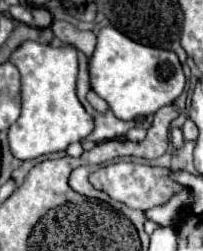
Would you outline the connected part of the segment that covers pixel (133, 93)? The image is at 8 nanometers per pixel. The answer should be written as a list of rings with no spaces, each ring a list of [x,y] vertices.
[[[104,26],[98,32],[98,44],[88,62],[88,72],[92,90],[108,102],[120,120],[134,120],[136,116],[154,114],[162,106],[172,104],[186,86],[182,64],[174,52],[138,44],[114,26]]]

